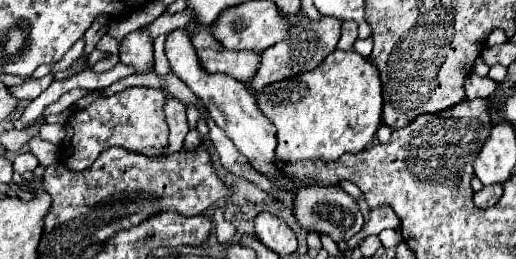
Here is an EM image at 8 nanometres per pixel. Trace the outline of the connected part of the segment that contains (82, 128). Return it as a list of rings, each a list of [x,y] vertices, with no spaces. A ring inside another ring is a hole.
[[[128,88],[110,98],[98,98],[82,110],[76,110],[66,120],[66,138],[60,144],[60,160],[68,170],[82,172],[102,150],[120,144],[130,152],[150,158],[164,156],[168,148],[168,124],[164,116],[166,96],[162,90]]]

